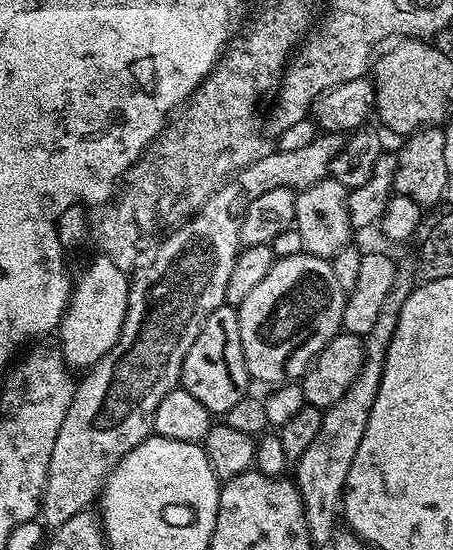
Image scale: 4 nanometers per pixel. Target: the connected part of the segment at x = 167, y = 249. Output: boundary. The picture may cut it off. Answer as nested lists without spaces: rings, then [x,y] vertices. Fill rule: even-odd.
[[[322,133],[308,145],[304,145],[304,149],[271,150],[256,160],[251,167],[245,167],[233,179],[226,180],[216,193],[212,193],[212,197],[204,203],[197,215],[190,216],[185,223],[173,228],[153,248],[149,256],[150,263],[148,259],[133,272],[129,280],[128,305],[120,337],[116,345],[108,349],[104,358],[81,376],[72,405],[68,405],[64,425],[56,436],[52,461],[48,461],[40,508],[40,519],[47,523],[47,528],[64,525],[68,517],[76,517],[76,513],[87,510],[93,499],[95,502],[112,468],[153,432],[156,405],[160,405],[160,401],[164,401],[164,397],[168,397],[168,393],[172,393],[175,387],[179,386],[184,357],[188,357],[192,341],[200,337],[200,329],[208,313],[220,309],[225,304],[228,273],[232,273],[234,258],[240,250],[240,225],[251,201],[260,197],[260,193],[277,187],[290,187],[297,193],[304,187],[316,185],[316,181],[329,176],[334,160],[342,154],[343,146],[344,139],[341,134]]]

